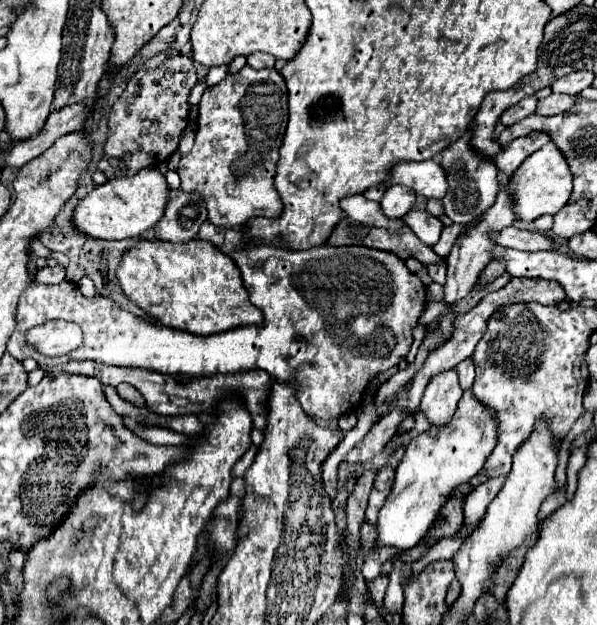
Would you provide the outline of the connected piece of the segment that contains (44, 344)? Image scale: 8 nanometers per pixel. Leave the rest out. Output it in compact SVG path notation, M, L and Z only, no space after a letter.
M51 320L28 329L26 341L32 343L38 353L56 357L76 349L82 341L82 333L74 322Z

